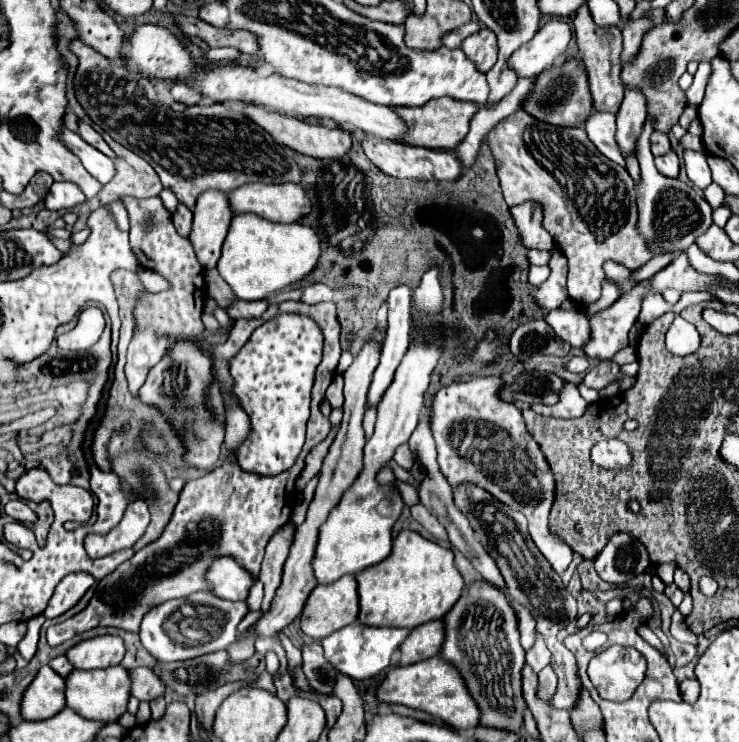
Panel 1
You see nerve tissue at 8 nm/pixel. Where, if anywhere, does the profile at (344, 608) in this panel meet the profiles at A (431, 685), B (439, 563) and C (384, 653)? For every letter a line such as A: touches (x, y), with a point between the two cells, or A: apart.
A: apart
B: touches (357, 597)
C: touches (338, 629)

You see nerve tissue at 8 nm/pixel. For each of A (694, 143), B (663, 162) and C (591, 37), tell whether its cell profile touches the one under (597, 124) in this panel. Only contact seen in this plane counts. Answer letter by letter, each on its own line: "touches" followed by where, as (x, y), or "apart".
A: apart
B: apart
C: touches (606, 112)

